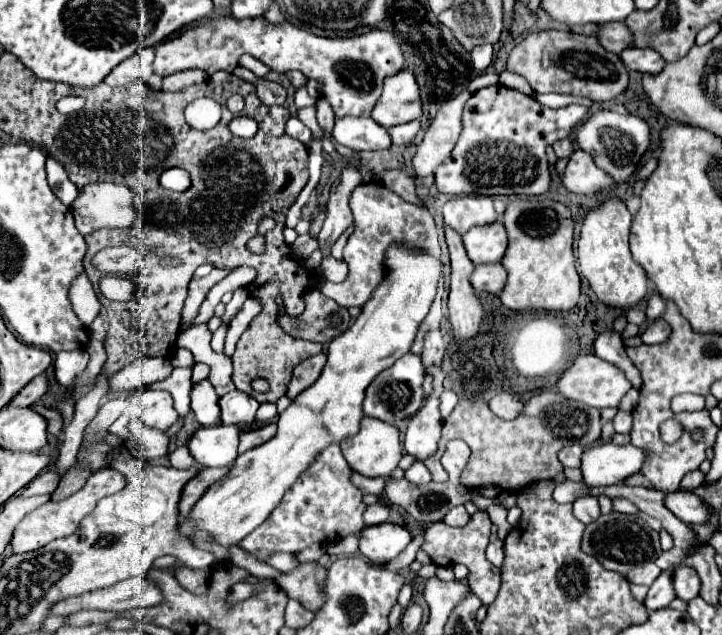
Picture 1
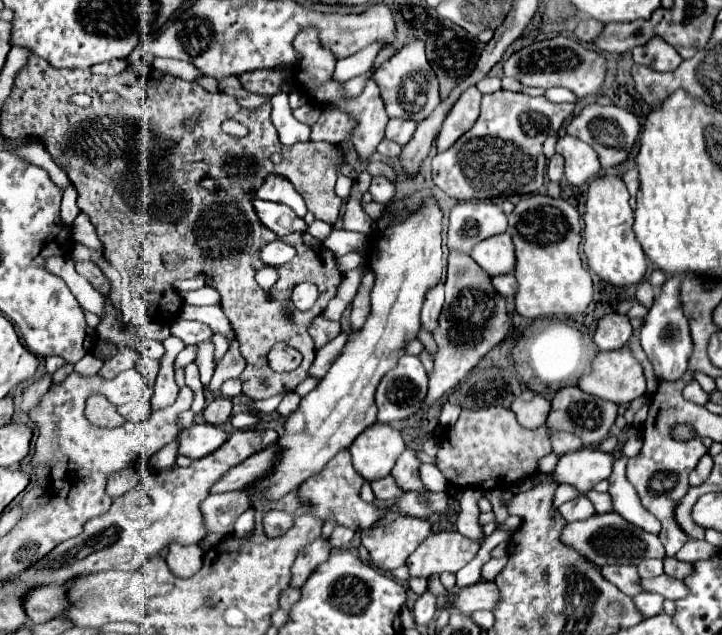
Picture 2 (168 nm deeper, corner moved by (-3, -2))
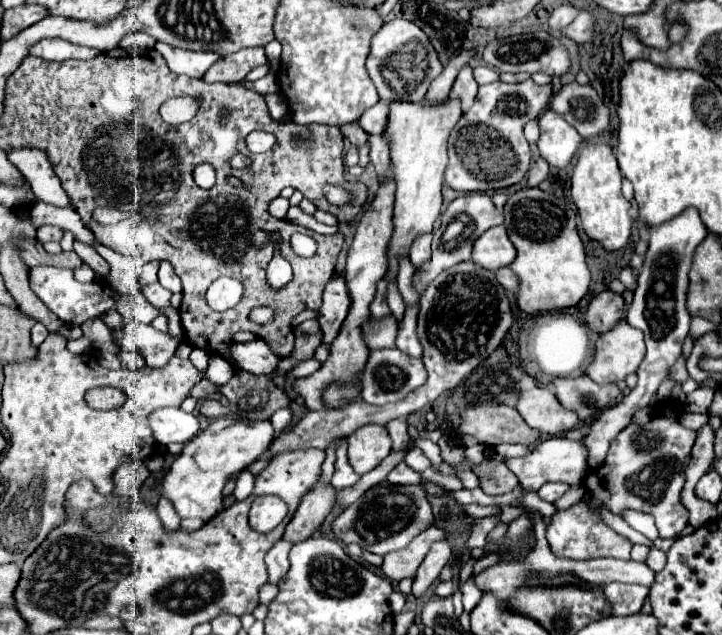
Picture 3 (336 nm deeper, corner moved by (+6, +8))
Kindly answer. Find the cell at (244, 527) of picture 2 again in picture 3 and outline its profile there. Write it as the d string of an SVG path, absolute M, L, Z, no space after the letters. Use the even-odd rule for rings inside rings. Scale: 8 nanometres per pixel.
M242 471L240 477L238 477L238 481L236 481L234 497L236 497L238 501L242 501L242 499L246 499L246 497L252 493L252 489L254 489L254 473Z

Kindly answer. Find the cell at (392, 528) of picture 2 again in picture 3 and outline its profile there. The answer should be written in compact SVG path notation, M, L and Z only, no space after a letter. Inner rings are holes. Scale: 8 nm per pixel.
M382 481L370 487L354 505L344 509L332 521L332 533L346 545L356 543L364 551L386 555L404 549L430 525L434 525L434 513L422 485L390 485L388 481Z

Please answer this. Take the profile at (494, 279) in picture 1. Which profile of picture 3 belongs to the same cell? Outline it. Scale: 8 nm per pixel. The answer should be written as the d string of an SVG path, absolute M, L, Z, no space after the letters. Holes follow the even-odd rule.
M502 267L496 271L496 277L498 277L498 283L508 289L508 291L516 291L518 289L518 277L514 275L514 271L510 267Z

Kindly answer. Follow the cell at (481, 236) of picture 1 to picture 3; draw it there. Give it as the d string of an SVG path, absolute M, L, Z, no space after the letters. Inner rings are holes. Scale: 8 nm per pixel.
M498 225L488 229L476 243L472 251L472 261L482 269L496 271L500 267L508 267L516 257L516 249L508 239L506 227Z

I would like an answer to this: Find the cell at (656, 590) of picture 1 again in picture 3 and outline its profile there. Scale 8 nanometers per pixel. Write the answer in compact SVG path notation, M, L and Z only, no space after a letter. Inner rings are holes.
M610 583L604 589L604 597L612 607L612 615L636 615L640 613L648 587L644 585L628 585L628 583Z

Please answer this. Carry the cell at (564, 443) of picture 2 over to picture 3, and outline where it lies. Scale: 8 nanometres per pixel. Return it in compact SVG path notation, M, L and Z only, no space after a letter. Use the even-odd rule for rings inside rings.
M534 387L532 391L522 391L516 409L530 427L550 437L564 435L578 425L576 413L564 409L554 397L554 391L548 387Z

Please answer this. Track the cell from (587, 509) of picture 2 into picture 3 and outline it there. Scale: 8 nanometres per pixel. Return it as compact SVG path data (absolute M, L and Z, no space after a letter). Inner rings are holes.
M546 483L546 485L542 485L542 487L538 489L538 495L540 495L540 499L554 503L554 501L556 501L558 497L562 497L566 491L568 491L568 485L566 485L566 483Z

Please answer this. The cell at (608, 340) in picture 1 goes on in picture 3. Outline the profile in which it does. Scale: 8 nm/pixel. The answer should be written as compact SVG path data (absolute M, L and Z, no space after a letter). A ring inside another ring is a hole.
M606 289L590 301L586 311L586 325L596 333L604 333L622 319L622 309L626 309L622 295Z

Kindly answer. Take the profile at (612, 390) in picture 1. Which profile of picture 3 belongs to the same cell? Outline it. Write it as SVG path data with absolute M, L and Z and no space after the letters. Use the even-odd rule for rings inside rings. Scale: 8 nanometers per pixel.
M620 321L596 341L596 355L586 375L596 383L618 383L638 369L644 355L644 333L628 321Z

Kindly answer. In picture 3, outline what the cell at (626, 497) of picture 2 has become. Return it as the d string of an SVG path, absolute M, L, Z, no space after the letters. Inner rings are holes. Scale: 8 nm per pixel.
M624 511L624 521L628 525L632 525L636 531L644 533L652 541L658 537L658 529L654 525L654 517L652 515L646 515L646 513L640 513L640 511Z

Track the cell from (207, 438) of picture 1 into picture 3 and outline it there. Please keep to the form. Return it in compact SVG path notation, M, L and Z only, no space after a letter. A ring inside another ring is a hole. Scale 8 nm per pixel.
M180 407L156 409L150 413L150 427L154 439L160 445L188 443L198 433L198 419L192 413L184 413Z

